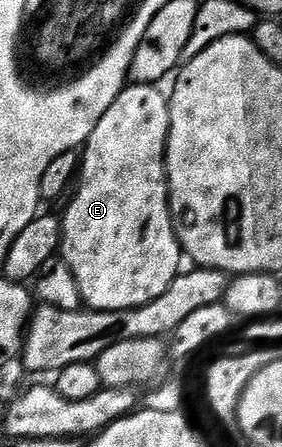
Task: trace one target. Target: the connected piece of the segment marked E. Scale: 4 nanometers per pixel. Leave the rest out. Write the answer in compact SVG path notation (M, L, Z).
M157 85L126 87L119 99L111 103L107 115L99 119L79 157L77 194L75 189L61 217L59 256L71 267L71 275L75 275L75 283L79 283L81 300L89 309L123 311L143 307L151 303L151 299L159 299L182 268L183 250L169 214L169 177L165 173L169 98L159 90Z

